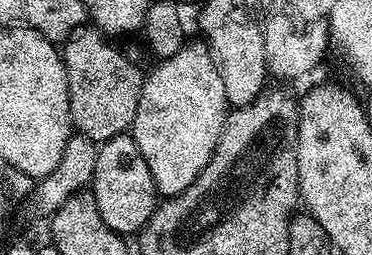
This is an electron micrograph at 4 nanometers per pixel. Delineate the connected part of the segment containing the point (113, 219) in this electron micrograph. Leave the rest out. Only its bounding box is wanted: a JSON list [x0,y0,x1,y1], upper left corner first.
[91,132,159,236]

